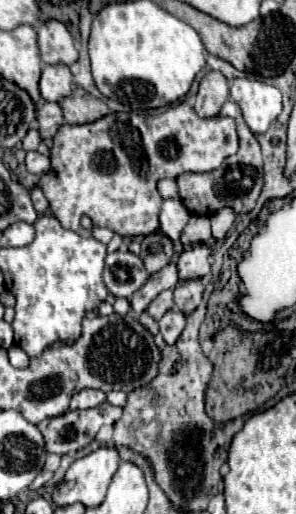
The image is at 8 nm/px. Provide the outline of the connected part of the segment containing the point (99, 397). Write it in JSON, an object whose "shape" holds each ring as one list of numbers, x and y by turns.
{"shape":[[80,390,72,396,70,402,70,410,86,410,86,408,94,408,98,404,102,404,106,400,104,392,100,390]]}

